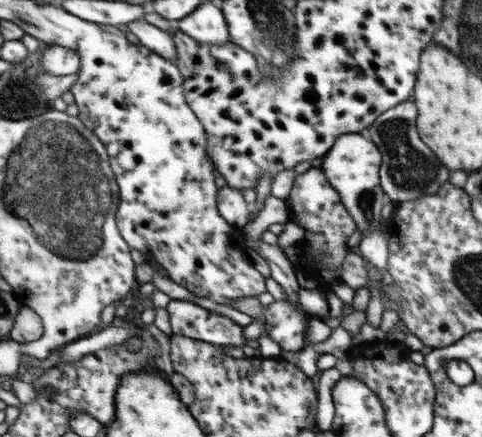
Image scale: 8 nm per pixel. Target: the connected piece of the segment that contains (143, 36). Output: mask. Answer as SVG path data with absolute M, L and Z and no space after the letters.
M144 19L134 20L128 23L128 27L137 36L140 45L170 61L176 60L177 49L169 33L147 23Z

